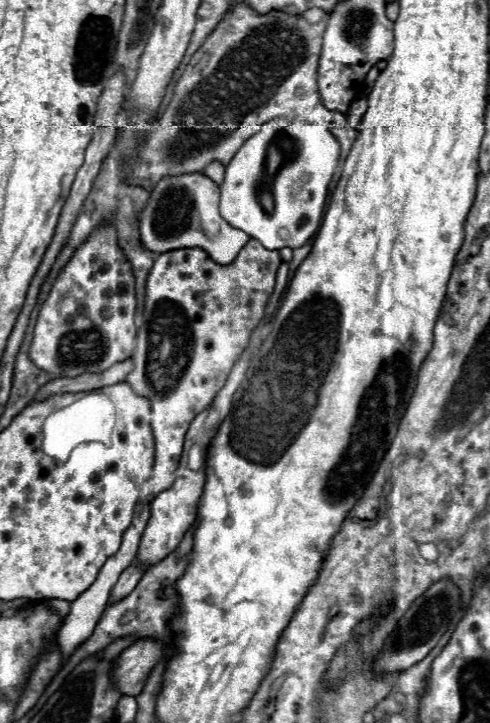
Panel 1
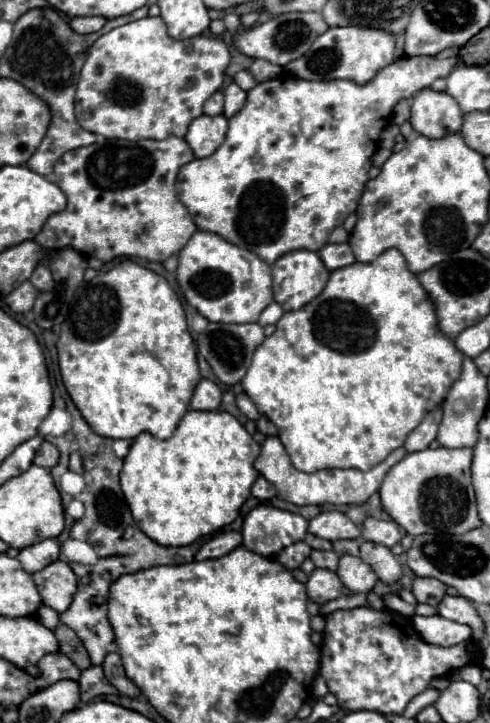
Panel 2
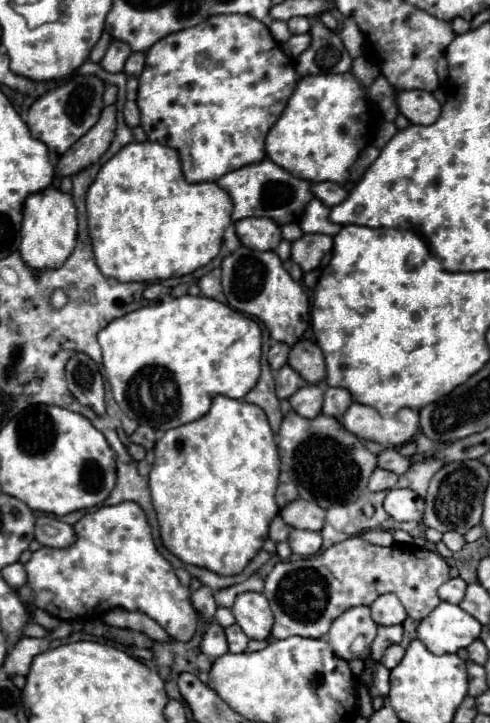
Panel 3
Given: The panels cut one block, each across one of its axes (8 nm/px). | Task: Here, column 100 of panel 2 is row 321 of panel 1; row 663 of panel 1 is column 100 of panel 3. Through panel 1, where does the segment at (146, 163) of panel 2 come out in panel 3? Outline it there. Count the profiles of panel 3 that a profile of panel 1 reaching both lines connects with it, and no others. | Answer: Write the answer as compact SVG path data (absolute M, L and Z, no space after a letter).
M114 40L114 42L110 44L110 48L108 48L106 56L102 58L100 66L102 66L106 72L112 72L112 74L122 72L124 62L128 60L128 56L130 56L130 54L132 54L132 50L130 50L130 46L128 46L126 42Z

